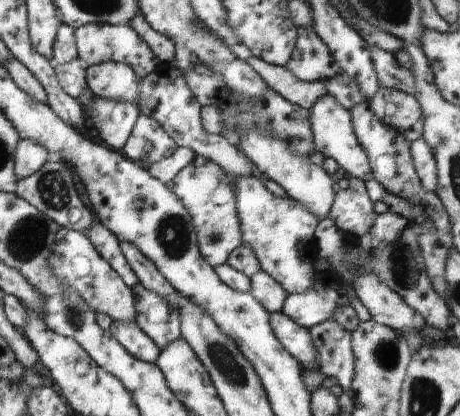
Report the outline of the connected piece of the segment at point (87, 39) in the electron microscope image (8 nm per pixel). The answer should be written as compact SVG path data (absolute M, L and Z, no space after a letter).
M86 24L75 30L77 53L87 65L98 64L102 61L128 64L136 71L139 79L152 73L162 66L150 46L139 36L132 26L122 24Z

